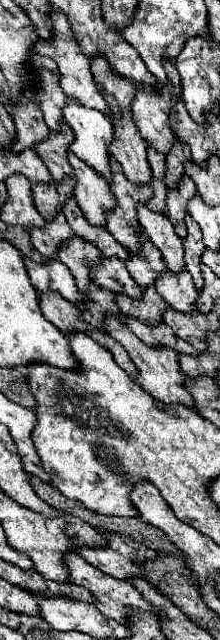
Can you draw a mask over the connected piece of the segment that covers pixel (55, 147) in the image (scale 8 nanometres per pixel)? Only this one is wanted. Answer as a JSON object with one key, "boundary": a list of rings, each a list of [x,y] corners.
{"boundary":[[[67,128],[67,130],[51,132],[51,140],[47,140],[47,144],[39,144],[39,148],[35,148],[35,152],[45,162],[45,166],[49,168],[51,176],[57,182],[61,182],[63,178],[67,178],[73,172],[73,168],[67,160],[71,144],[73,144],[73,132],[69,132],[69,128]]]}

